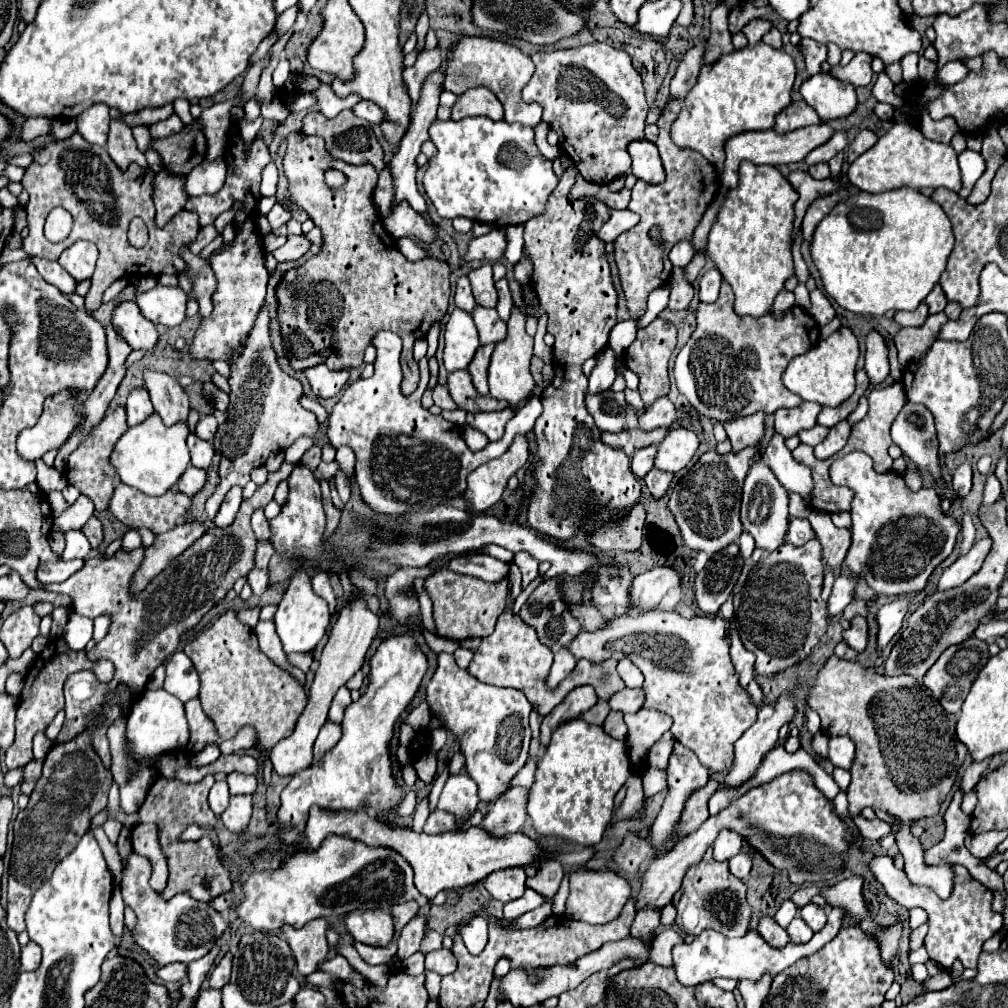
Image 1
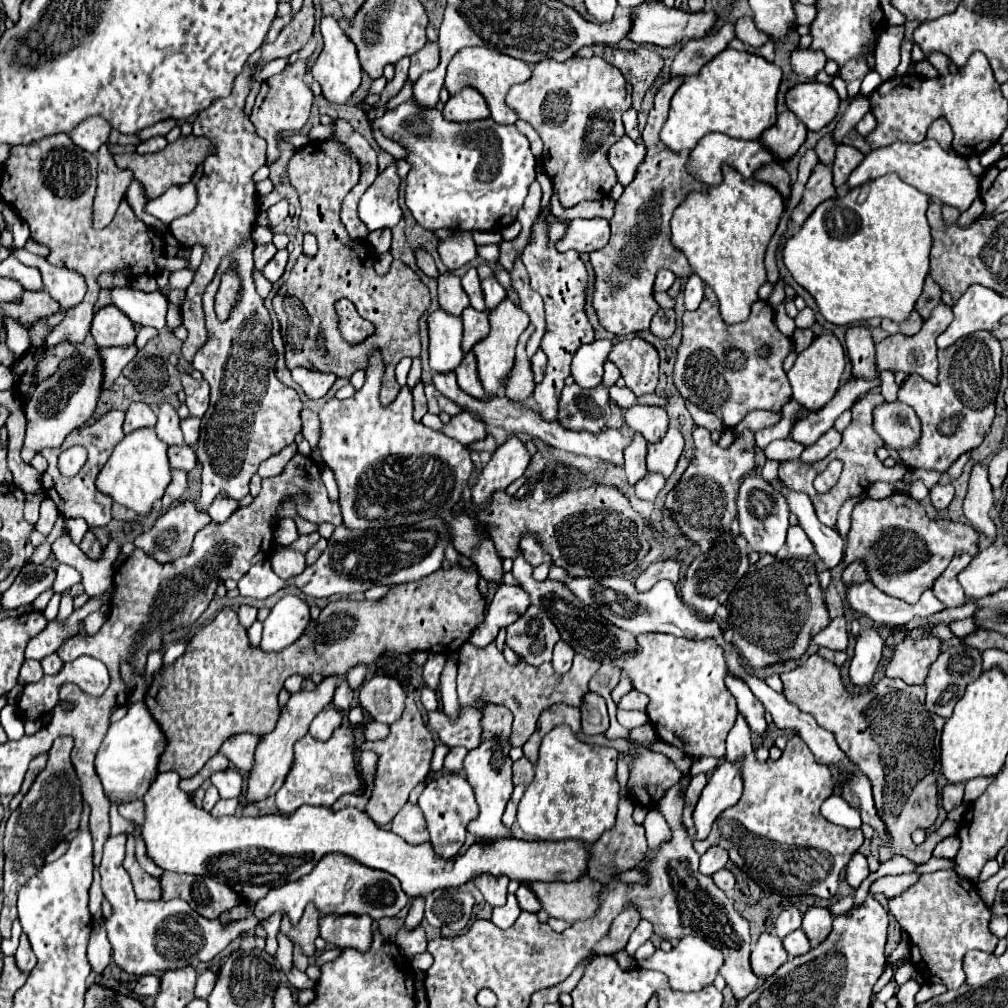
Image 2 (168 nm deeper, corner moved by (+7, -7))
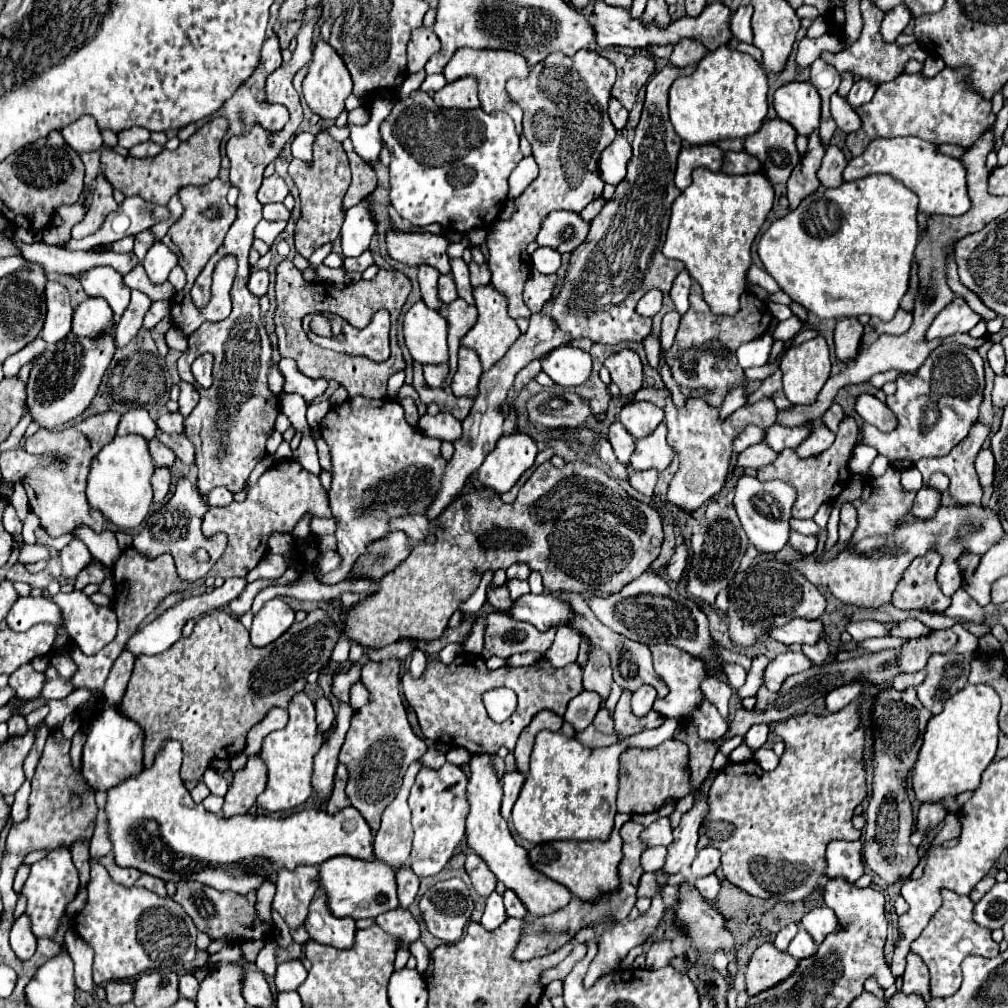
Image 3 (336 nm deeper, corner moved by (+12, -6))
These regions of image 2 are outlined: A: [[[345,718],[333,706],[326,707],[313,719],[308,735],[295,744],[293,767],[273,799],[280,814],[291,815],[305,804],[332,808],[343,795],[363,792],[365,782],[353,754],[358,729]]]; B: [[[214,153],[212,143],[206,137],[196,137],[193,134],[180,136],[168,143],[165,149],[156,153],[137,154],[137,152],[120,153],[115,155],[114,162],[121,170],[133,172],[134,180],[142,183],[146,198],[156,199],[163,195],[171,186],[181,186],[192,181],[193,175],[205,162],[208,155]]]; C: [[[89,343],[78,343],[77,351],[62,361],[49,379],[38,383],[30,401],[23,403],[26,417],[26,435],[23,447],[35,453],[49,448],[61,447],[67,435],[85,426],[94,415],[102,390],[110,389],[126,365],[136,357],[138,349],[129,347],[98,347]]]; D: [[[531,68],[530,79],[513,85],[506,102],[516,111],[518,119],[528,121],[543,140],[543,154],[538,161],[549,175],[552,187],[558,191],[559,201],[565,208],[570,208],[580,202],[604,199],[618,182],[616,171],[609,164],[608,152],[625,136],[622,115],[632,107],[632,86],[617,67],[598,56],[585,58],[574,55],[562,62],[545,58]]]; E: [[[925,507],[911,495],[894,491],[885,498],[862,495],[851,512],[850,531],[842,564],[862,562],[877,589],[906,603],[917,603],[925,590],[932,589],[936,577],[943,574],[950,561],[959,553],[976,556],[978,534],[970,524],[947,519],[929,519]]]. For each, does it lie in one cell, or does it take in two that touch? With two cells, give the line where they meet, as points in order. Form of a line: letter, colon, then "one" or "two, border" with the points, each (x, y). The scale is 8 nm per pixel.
A: two, border (345, 722), (323, 741), (312, 738), (308, 733)
B: one
C: two, border (98, 347), (97, 352), (102, 367), (102, 389)
D: one
E: one

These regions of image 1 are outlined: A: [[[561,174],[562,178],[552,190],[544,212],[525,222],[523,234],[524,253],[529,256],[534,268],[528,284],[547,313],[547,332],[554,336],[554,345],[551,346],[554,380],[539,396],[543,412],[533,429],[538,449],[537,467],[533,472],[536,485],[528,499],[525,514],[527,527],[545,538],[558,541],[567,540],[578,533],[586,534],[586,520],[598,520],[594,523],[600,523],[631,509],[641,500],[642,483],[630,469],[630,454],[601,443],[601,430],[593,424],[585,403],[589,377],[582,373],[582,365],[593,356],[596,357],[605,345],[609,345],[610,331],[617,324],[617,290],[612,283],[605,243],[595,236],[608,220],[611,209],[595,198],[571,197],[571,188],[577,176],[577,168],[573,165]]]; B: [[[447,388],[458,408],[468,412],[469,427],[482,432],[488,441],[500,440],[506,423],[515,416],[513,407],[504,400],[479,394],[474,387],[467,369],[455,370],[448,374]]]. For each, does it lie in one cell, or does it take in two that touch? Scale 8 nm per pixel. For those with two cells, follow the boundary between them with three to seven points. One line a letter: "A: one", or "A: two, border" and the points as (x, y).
A: one
B: two, border (511, 407), (492, 411), (476, 411), (468, 414)

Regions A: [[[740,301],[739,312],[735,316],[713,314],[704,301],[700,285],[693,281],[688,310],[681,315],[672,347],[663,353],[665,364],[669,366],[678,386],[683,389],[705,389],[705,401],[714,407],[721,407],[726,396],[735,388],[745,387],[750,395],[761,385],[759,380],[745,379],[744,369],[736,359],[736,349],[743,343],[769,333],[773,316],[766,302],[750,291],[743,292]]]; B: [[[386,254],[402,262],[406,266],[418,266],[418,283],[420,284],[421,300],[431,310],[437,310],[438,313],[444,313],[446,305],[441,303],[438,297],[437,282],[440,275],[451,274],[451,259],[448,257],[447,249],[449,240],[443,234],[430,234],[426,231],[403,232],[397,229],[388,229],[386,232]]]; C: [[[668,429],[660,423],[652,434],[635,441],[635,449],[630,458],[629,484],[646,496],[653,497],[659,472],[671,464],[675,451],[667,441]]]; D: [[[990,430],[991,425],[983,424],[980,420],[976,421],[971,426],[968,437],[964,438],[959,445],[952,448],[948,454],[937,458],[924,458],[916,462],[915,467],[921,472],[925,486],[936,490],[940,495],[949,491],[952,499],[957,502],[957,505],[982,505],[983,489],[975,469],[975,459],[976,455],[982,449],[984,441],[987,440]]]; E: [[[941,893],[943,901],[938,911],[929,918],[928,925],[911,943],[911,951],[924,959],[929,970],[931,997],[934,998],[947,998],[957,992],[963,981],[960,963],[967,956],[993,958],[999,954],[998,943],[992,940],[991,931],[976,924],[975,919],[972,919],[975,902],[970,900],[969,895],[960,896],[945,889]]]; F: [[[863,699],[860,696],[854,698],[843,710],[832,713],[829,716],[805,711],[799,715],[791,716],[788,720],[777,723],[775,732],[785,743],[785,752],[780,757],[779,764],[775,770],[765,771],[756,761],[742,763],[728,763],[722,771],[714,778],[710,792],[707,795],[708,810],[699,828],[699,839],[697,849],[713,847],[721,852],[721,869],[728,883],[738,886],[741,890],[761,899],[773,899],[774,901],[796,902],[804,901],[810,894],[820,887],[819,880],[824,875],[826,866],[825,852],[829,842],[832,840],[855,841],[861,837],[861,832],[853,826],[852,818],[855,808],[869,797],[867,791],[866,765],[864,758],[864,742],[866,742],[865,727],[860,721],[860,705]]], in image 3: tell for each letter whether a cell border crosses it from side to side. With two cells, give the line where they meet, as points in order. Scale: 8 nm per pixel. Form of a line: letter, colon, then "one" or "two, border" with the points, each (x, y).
A: one
B: two, border (418, 267), (421, 264), (431, 265), (440, 274)
C: two, border (630, 470), (653, 468), (658, 473)
D: two, border (925, 483), (934, 472), (941, 472), (948, 479), (947, 490)
E: one
F: one

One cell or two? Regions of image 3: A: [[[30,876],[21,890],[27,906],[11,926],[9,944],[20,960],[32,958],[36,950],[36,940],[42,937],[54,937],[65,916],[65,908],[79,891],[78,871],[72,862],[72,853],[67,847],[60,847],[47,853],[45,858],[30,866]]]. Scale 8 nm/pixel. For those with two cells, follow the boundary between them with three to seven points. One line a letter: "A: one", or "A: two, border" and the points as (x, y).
A: two, border (24, 911), (31, 924), (31, 932), (37, 938)

